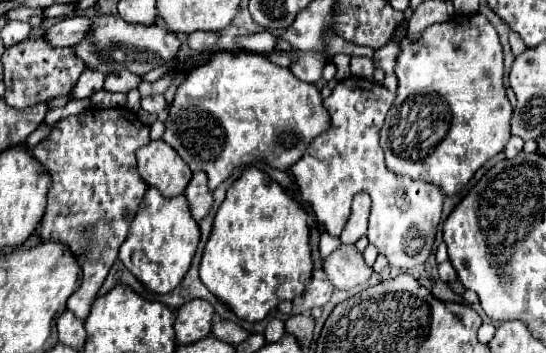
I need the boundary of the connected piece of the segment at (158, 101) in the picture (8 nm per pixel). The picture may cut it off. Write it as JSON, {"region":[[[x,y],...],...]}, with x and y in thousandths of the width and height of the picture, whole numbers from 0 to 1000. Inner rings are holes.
{"region":[[[269,272],[269,278],[258,283],[258,306],[273,323],[295,323],[299,312],[310,306],[310,295],[299,272]]]}

